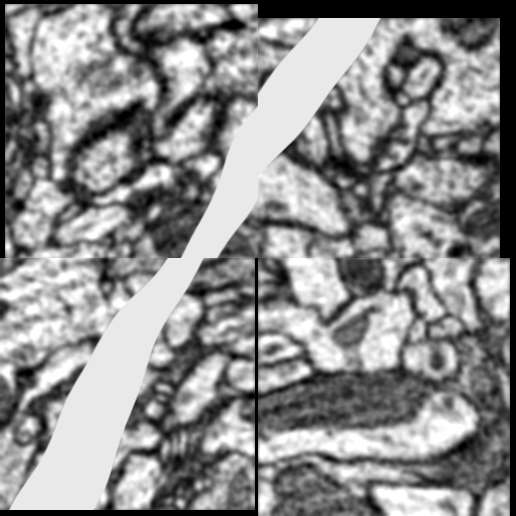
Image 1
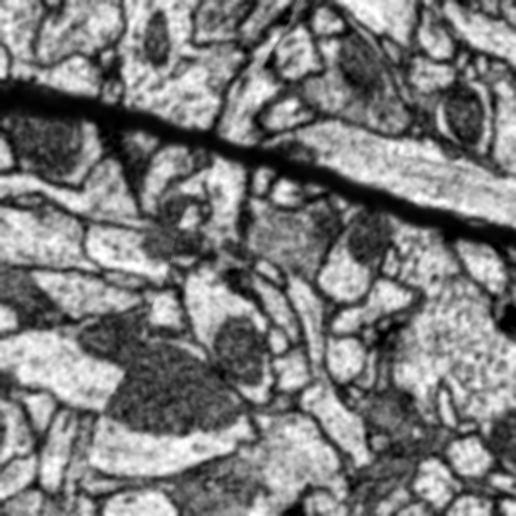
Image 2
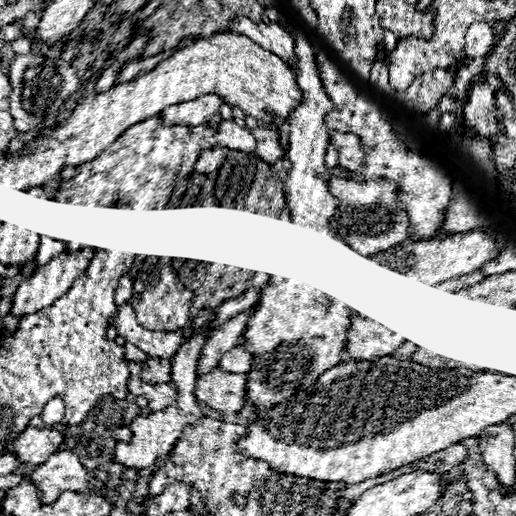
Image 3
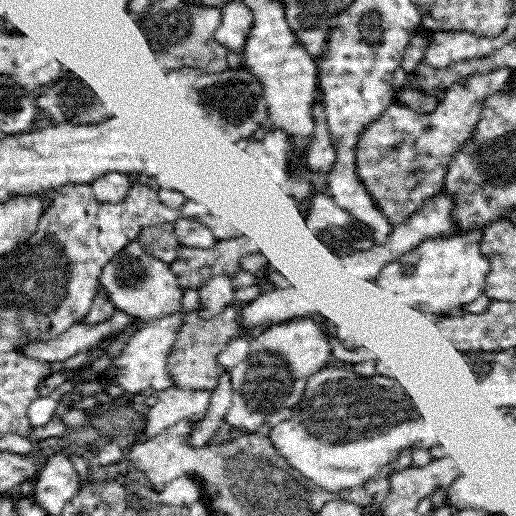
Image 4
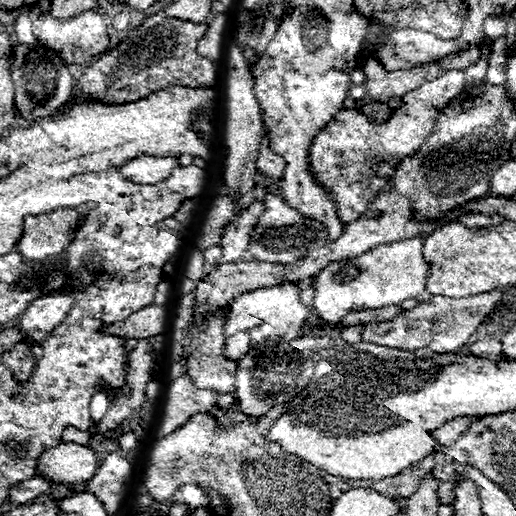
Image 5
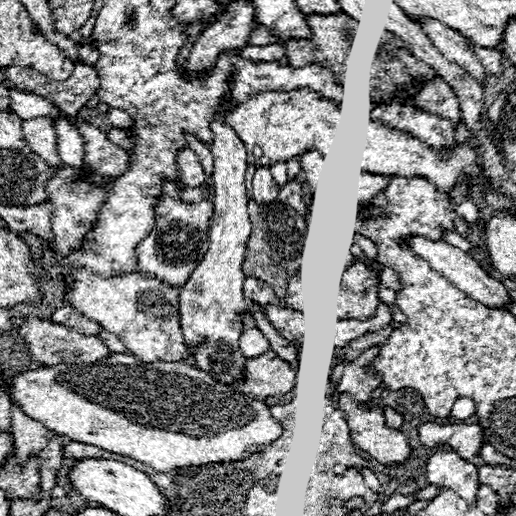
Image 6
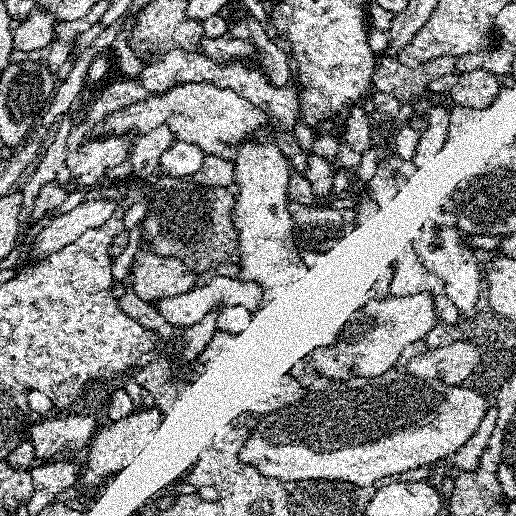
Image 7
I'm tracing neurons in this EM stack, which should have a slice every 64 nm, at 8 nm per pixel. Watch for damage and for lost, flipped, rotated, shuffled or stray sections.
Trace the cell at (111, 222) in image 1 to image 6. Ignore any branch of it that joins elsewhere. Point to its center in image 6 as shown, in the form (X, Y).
(461, 269)

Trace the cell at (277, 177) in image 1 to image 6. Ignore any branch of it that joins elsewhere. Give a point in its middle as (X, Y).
(275, 127)

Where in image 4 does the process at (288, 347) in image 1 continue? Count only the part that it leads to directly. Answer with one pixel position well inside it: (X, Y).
(237, 349)

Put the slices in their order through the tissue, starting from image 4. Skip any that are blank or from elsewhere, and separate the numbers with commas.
4, 5, 2, 3, 6, 7, 1

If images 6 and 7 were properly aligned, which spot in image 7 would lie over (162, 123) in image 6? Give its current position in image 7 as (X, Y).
(324, 124)

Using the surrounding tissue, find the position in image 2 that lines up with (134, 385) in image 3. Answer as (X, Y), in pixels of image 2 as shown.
(365, 378)

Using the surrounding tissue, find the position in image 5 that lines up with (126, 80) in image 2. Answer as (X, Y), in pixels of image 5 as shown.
(350, 53)

